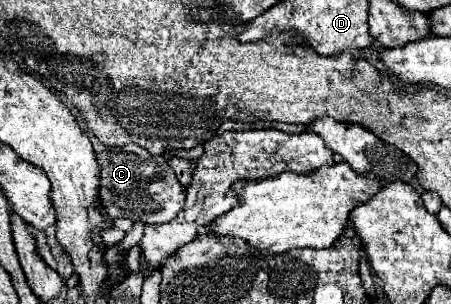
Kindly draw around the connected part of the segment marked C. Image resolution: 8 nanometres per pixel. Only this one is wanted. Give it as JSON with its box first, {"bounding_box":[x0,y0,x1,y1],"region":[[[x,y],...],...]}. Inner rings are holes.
{"bounding_box":[97,144,187,224],"region":[[[125,144],[121,148],[107,148],[97,156],[99,164],[99,194],[101,212],[115,218],[131,218],[149,224],[165,224],[173,220],[185,206],[187,188],[175,178],[167,158],[153,156],[137,144]]]}

